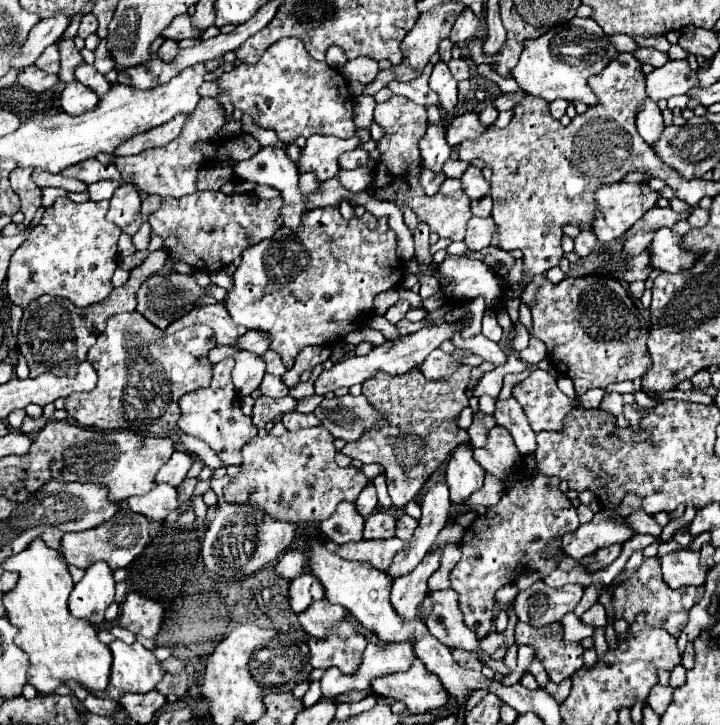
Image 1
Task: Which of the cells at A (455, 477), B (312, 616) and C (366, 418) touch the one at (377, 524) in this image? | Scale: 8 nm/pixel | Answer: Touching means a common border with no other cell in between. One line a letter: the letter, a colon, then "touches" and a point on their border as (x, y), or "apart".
A: apart
B: apart
C: apart

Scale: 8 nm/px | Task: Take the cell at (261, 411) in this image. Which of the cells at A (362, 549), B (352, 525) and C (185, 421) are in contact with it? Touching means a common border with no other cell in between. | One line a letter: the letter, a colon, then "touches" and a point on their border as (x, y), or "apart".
A: apart
B: apart
C: touches (253, 423)

